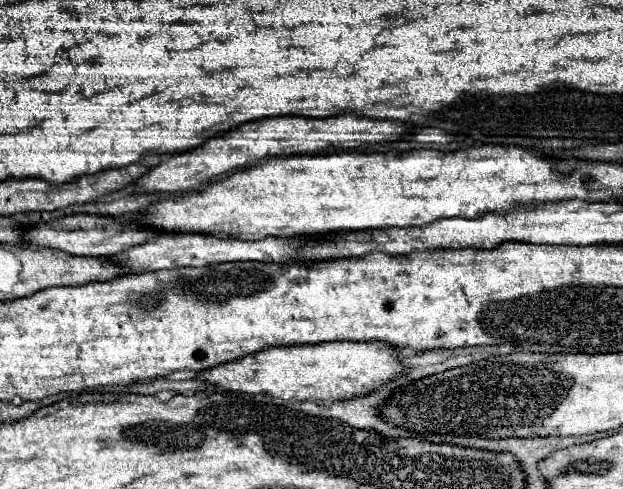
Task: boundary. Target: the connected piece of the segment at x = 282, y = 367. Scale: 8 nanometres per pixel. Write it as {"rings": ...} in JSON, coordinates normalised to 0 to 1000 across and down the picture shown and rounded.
{"rings":[[[541,697],[531,701],[499,703],[467,710],[425,712],[422,720],[409,720],[390,728],[377,740],[361,740],[345,753],[326,757],[316,765],[319,777],[335,781],[355,798],[387,802],[387,806],[429,806],[451,818],[547,818],[567,814],[576,806],[589,806],[621,777],[644,765],[650,753],[640,744],[640,728],[634,724],[629,708],[615,699],[560,699]]]}

